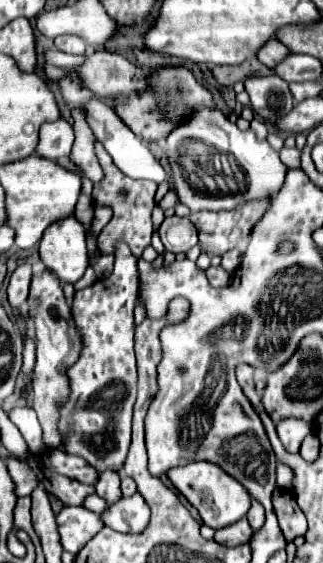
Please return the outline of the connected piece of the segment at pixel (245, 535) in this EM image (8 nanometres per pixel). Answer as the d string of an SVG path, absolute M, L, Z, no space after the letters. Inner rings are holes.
M239 519L235 525L227 525L219 531L215 531L213 539L225 547L237 547L237 545L247 543L251 539L251 535L253 535L253 531L251 531L247 519Z

